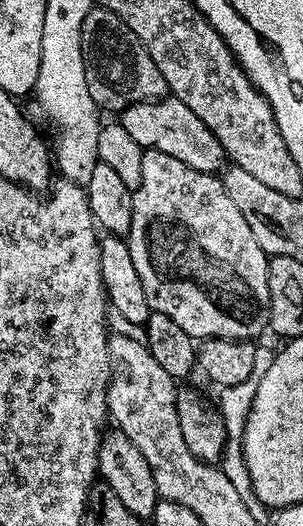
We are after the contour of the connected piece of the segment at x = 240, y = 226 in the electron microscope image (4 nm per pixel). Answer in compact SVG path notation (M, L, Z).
M145 150L142 181L132 192L132 220L126 238L149 308L166 313L192 339L256 341L263 331L269 330L270 257L258 245L250 225L246 225L246 217L230 201L223 178L190 169L178 157L170 157L170 153Z

